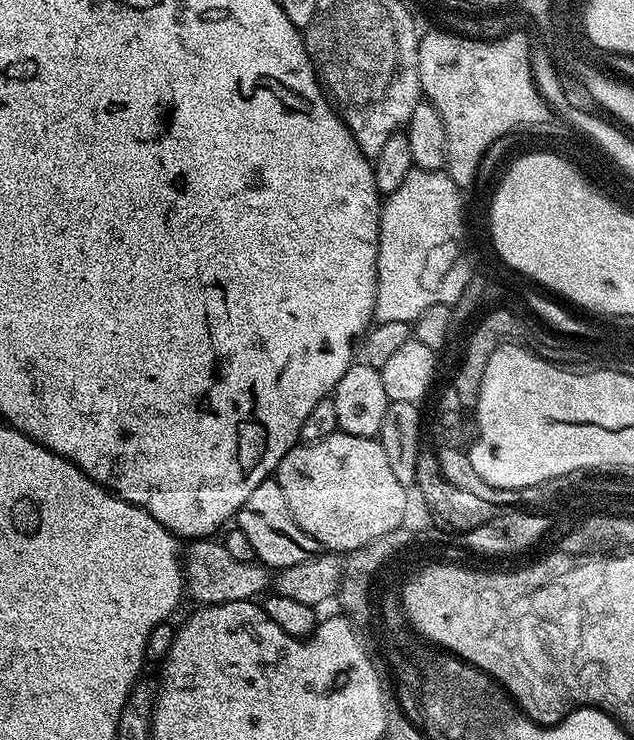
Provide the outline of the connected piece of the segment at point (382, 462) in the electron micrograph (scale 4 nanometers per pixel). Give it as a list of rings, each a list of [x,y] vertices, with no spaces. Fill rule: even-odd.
[[[337,430],[318,442],[297,443],[280,459],[274,479],[282,486],[294,522],[332,554],[347,554],[405,523],[409,493],[394,478],[379,439]]]

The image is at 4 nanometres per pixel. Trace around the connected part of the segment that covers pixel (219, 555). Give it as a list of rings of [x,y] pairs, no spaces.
[[[201,538],[191,548],[192,557],[186,560],[186,592],[197,600],[197,605],[255,601],[269,591],[270,572],[265,565],[259,562],[238,562],[238,558],[231,556],[223,542],[212,538]]]

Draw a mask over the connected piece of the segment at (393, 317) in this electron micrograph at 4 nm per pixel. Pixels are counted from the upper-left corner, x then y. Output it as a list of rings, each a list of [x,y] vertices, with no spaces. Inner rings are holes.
[[[413,167],[398,190],[387,193],[380,209],[375,323],[406,322],[411,325],[426,306],[453,305],[461,297],[472,268],[464,257],[464,208],[460,205],[460,196],[461,189],[448,177],[447,171],[431,172],[418,167]]]

